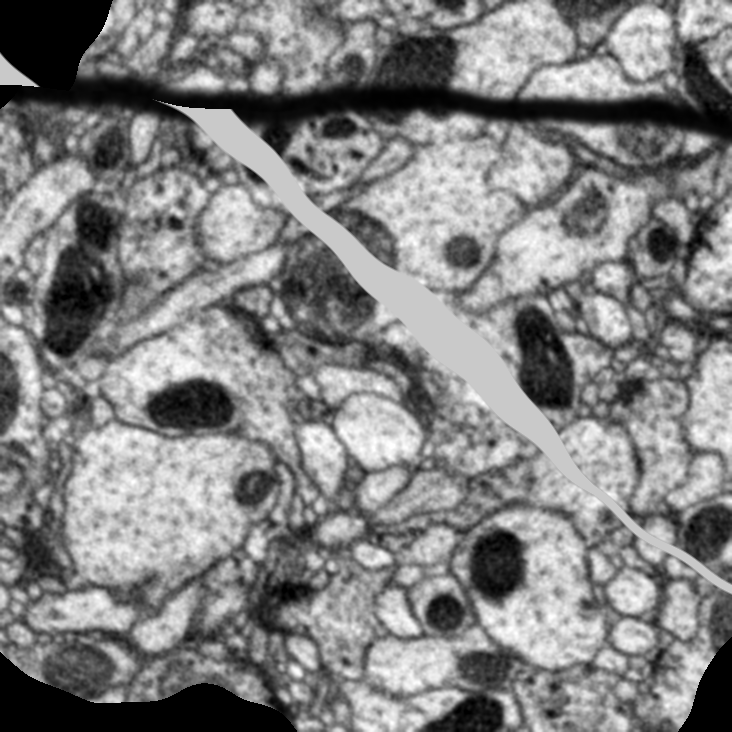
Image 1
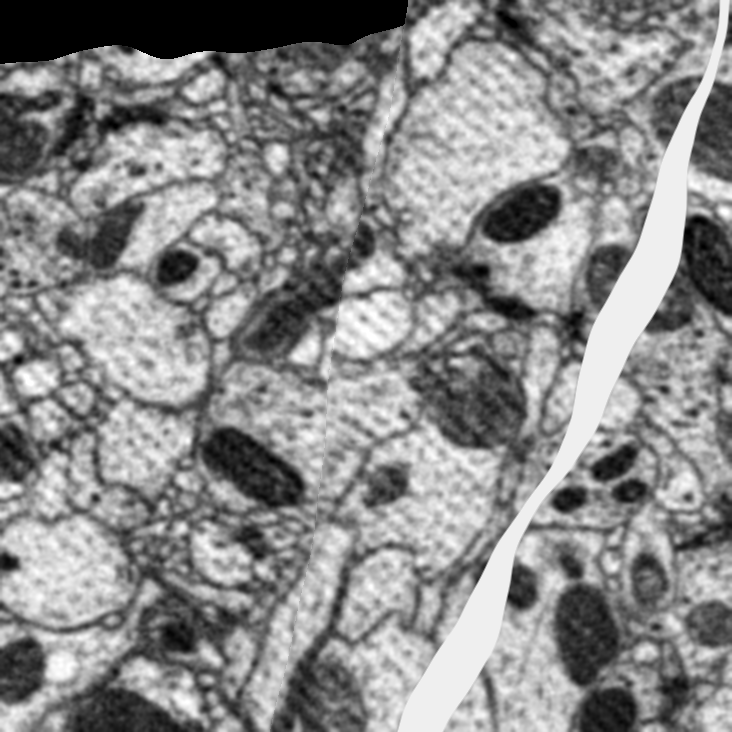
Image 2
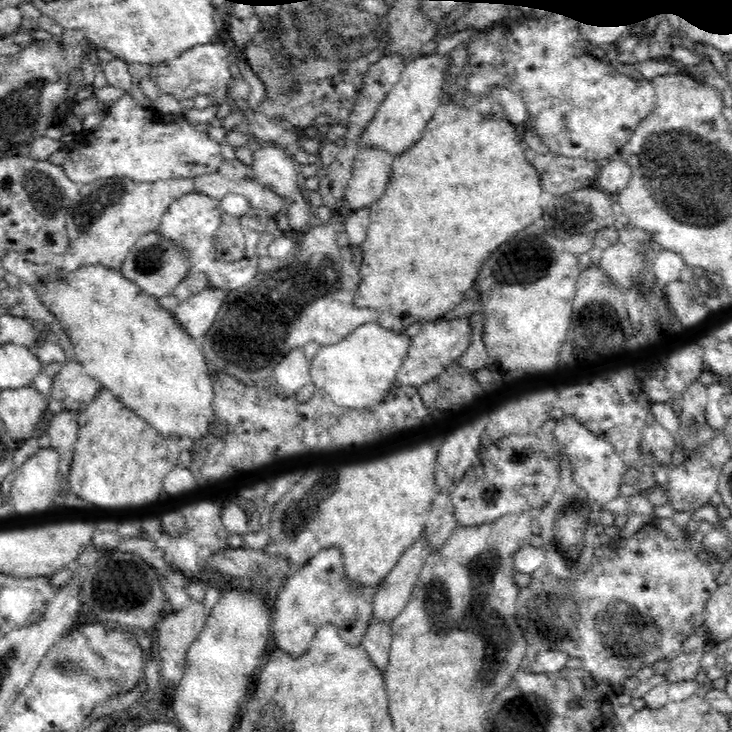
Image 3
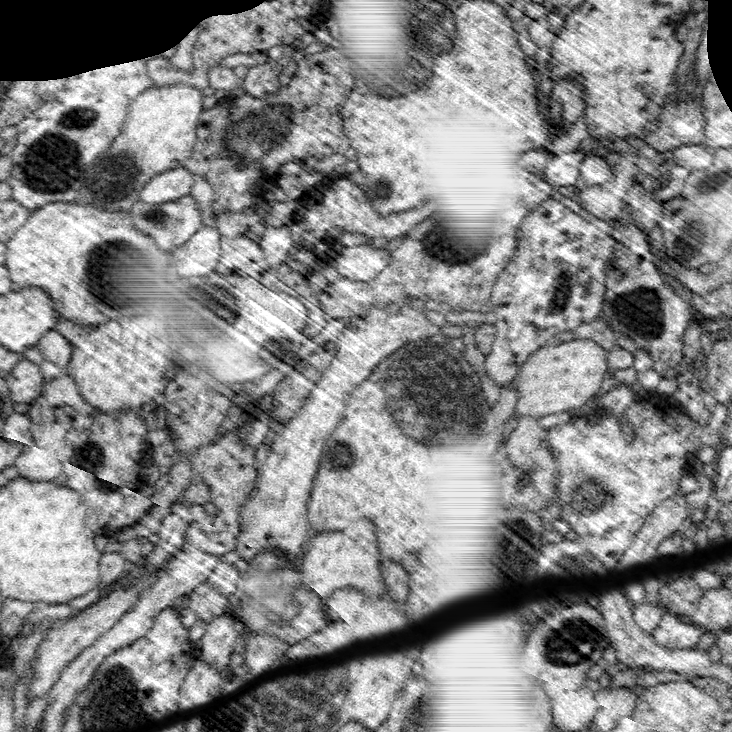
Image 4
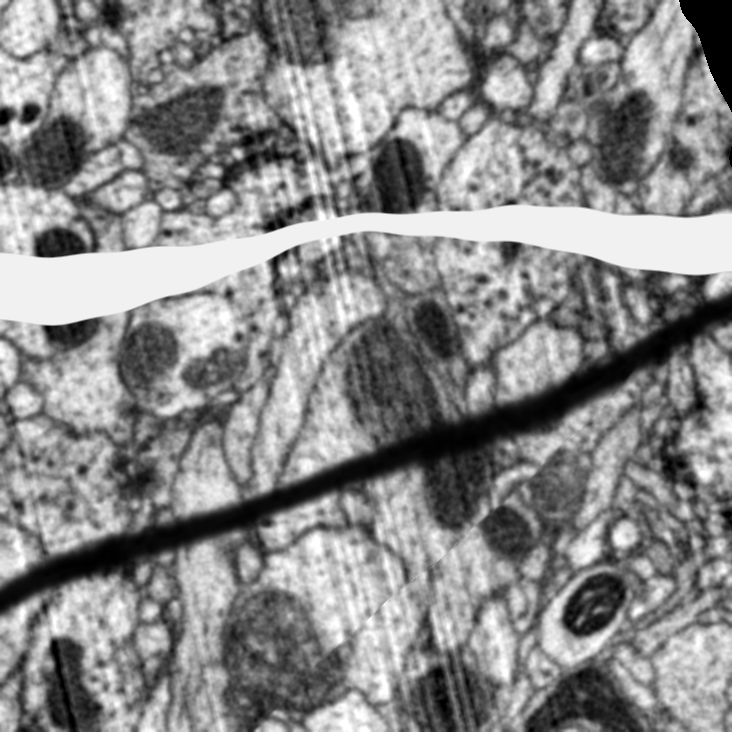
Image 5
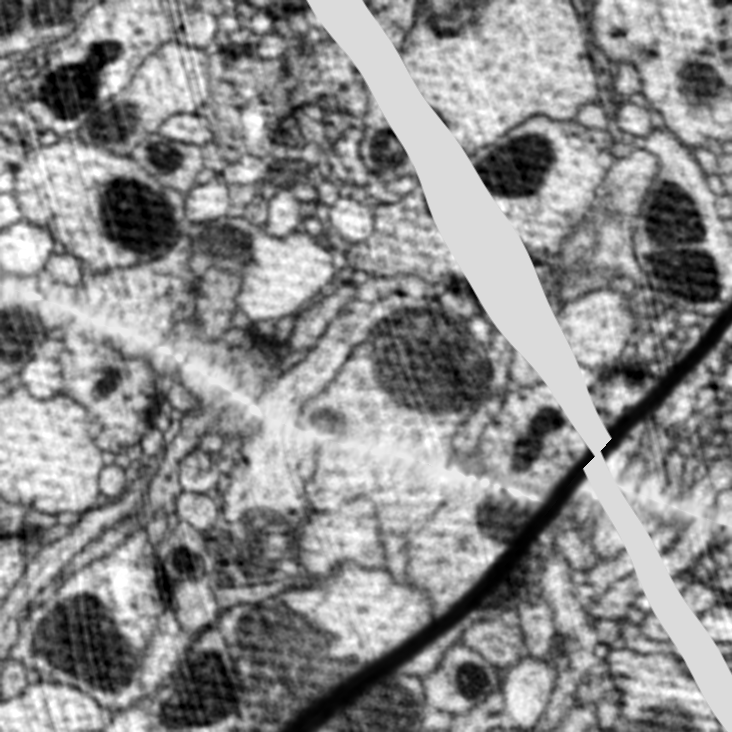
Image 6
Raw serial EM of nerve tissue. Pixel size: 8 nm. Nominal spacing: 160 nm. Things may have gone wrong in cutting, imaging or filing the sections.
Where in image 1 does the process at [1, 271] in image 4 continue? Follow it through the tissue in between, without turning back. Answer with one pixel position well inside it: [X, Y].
[630, 635]

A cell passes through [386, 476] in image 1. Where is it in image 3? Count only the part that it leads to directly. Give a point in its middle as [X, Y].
[296, 371]

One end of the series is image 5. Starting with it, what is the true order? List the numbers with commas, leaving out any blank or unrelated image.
5, 4, 6, 1, 2, 3

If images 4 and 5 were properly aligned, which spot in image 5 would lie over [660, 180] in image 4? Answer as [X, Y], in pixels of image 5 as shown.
[587, 90]

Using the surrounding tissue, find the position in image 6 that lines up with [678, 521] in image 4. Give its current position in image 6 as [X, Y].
[672, 438]

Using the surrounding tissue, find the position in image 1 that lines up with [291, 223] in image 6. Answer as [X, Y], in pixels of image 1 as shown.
[361, 486]

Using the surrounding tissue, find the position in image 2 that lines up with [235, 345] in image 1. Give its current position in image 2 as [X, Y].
[513, 288]

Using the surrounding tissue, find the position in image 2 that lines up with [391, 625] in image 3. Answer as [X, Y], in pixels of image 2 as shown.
[440, 624]

